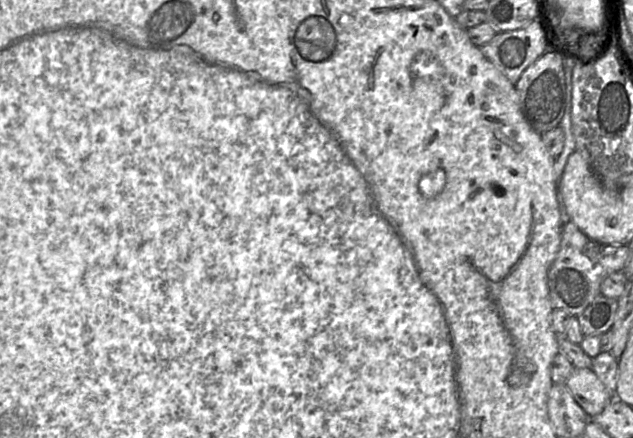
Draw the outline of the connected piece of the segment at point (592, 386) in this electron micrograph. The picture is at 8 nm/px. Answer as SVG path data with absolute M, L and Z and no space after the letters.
M575 368L566 386L589 417L600 414L613 398L591 368Z

